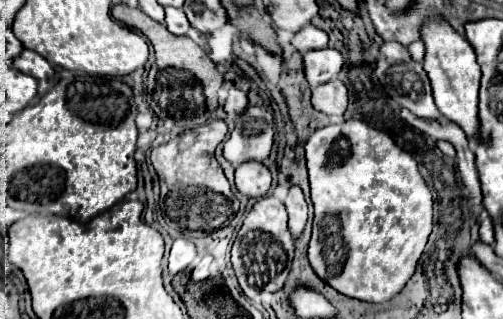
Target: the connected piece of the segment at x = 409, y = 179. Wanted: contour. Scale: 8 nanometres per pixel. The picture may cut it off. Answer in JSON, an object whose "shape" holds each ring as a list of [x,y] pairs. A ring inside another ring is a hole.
{"shape":[[[345,121],[343,125],[327,125],[317,129],[305,143],[305,157],[311,183],[311,201],[315,207],[313,235],[309,241],[309,261],[315,273],[327,281],[335,291],[345,297],[367,301],[367,303],[385,303],[393,299],[405,283],[413,277],[415,267],[423,255],[427,239],[433,229],[433,199],[427,189],[415,159],[395,145],[395,141],[363,121]],[[325,213],[337,213],[343,223],[343,241],[347,243],[347,259],[343,271],[335,277],[327,277],[325,255],[319,223]]]}

